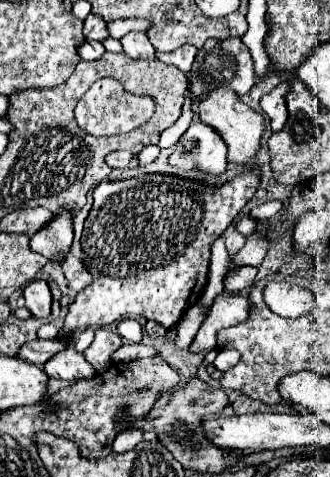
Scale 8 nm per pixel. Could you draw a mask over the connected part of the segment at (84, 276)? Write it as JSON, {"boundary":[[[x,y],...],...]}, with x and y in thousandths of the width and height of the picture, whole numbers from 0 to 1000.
{"boundary":[[[203,532],[203,541],[197,541],[197,549],[191,549],[185,562],[191,562],[197,583],[209,591],[209,604],[221,612],[245,612],[252,604],[264,604],[279,591],[282,583],[270,566],[221,532]]]}

